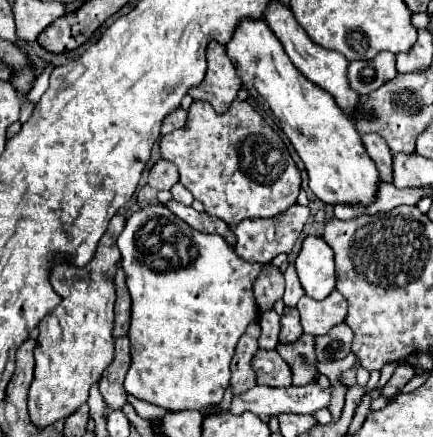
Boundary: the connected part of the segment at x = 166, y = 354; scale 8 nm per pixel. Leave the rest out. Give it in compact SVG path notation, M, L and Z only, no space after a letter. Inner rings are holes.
M154 203L132 213L118 237L126 287L132 297L130 315L130 355L132 363L124 379L124 389L136 399L164 409L206 409L218 405L230 385L230 361L234 347L246 327L256 319L252 283L262 265L242 261L220 237L194 231L166 205Z

